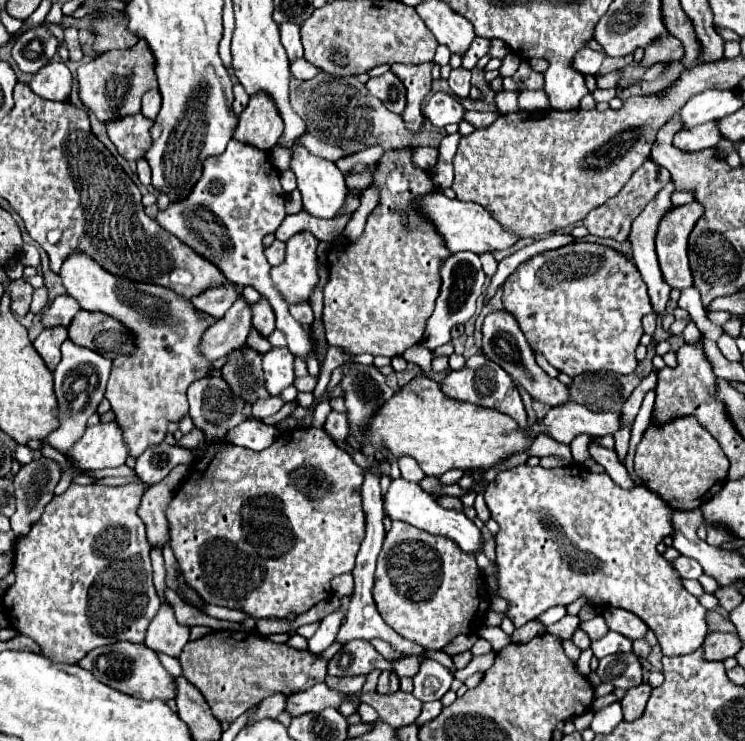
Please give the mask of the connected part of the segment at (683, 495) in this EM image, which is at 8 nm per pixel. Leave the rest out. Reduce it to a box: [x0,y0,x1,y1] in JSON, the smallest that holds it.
[634,417,728,509]

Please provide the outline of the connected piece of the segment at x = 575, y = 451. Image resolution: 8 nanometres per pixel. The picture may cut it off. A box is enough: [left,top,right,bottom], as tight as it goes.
[570,434,591,463]

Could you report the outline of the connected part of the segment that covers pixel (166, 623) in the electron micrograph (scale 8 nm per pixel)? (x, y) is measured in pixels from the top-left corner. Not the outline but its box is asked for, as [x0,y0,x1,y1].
[144,601,190,657]

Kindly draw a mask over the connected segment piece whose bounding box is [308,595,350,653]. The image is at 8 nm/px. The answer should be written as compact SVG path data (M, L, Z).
M350 595L342 597L342 599L340 599L340 607L338 607L334 613L330 613L328 617L324 617L324 619L320 621L318 631L312 635L312 639L308 639L308 649L310 649L312 653L320 653L320 651L328 649L328 647L334 643L336 633L338 633L342 621L344 621L344 617L346 617L346 609L348 609L348 607L350 607Z

